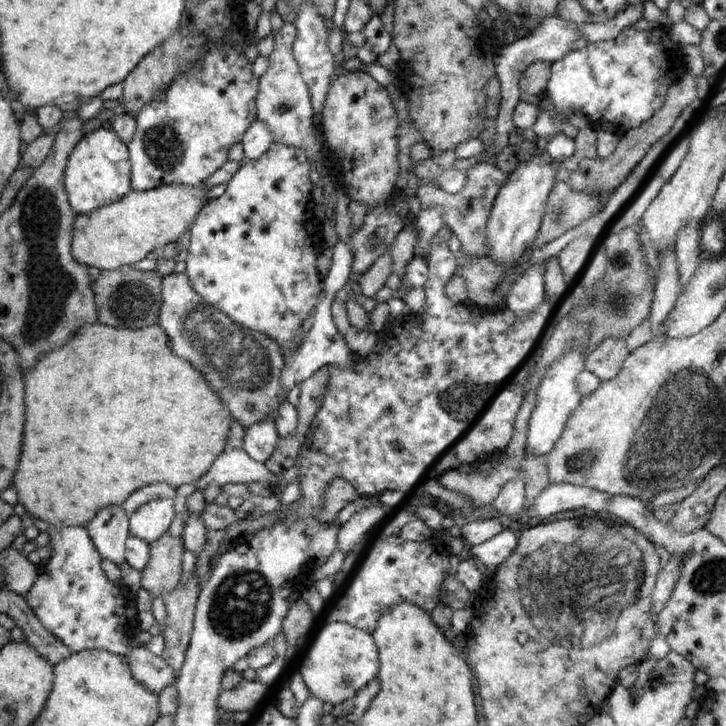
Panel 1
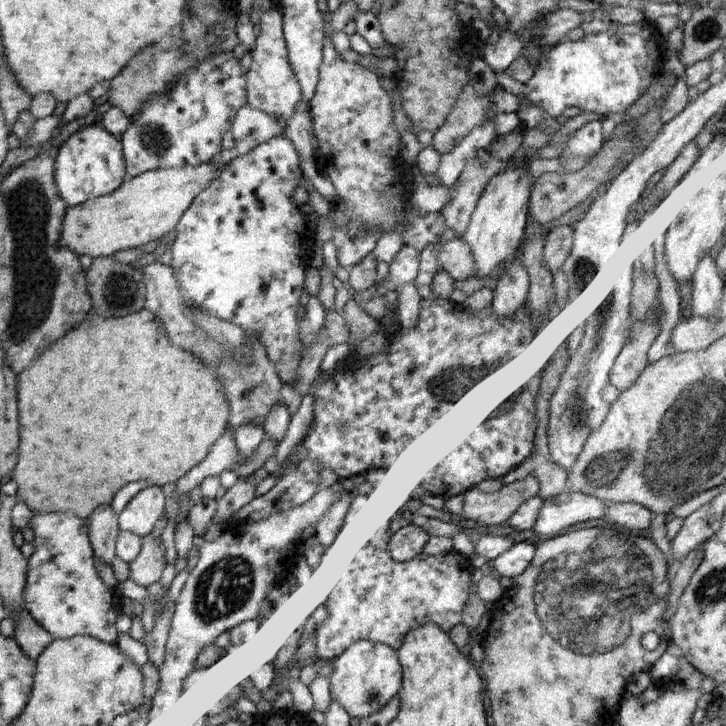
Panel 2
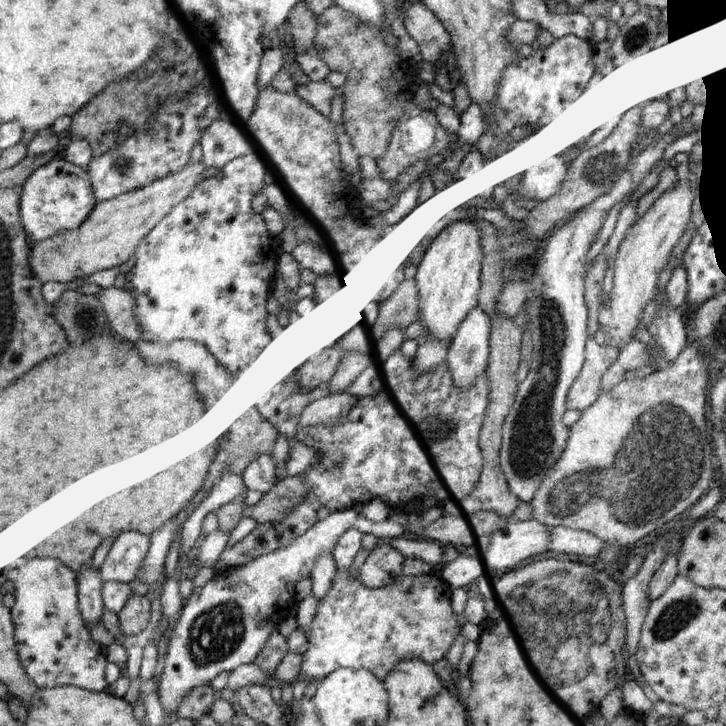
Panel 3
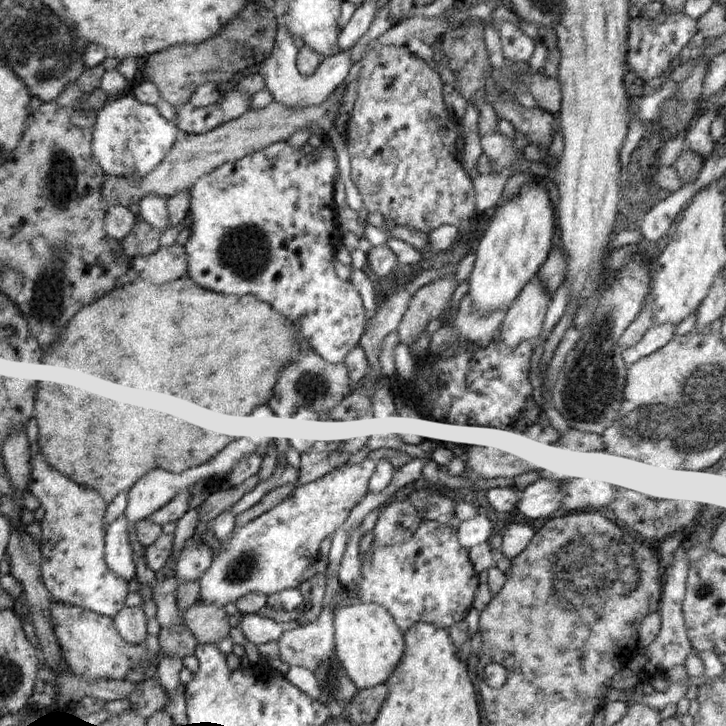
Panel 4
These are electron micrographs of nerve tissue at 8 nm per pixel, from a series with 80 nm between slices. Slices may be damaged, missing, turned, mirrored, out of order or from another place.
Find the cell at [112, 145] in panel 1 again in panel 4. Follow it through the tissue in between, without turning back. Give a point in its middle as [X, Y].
[132, 139]

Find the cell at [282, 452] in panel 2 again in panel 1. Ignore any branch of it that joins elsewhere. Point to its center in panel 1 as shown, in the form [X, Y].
[236, 466]

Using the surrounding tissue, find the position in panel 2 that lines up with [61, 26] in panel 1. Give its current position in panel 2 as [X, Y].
[52, 17]

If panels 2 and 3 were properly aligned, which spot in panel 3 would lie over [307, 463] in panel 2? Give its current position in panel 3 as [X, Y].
[291, 500]

